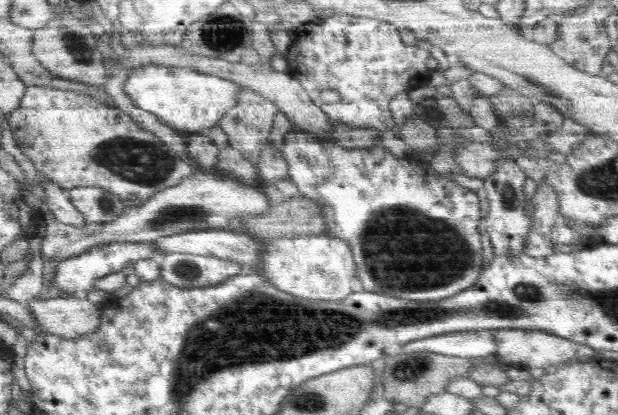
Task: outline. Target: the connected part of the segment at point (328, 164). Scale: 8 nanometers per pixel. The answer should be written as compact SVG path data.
M299 129L298 133L288 132L284 139L281 151L288 163L289 179L291 179L299 189L299 195L316 201L323 207L323 216L326 220L326 234L338 237L344 242L348 242L353 251L354 262L358 265L359 284L358 288L369 292L382 293L388 296L412 301L436 301L452 297L456 293L471 289L476 281L479 281L484 269L484 259L482 256L482 244L480 242L479 224L483 225L480 217L480 199L477 193L464 188L454 181L447 181L444 177L439 177L432 169L429 161L422 163L412 161L409 158L398 159L388 149L384 147L372 146L371 148L342 149L333 145L322 143L316 136Z

